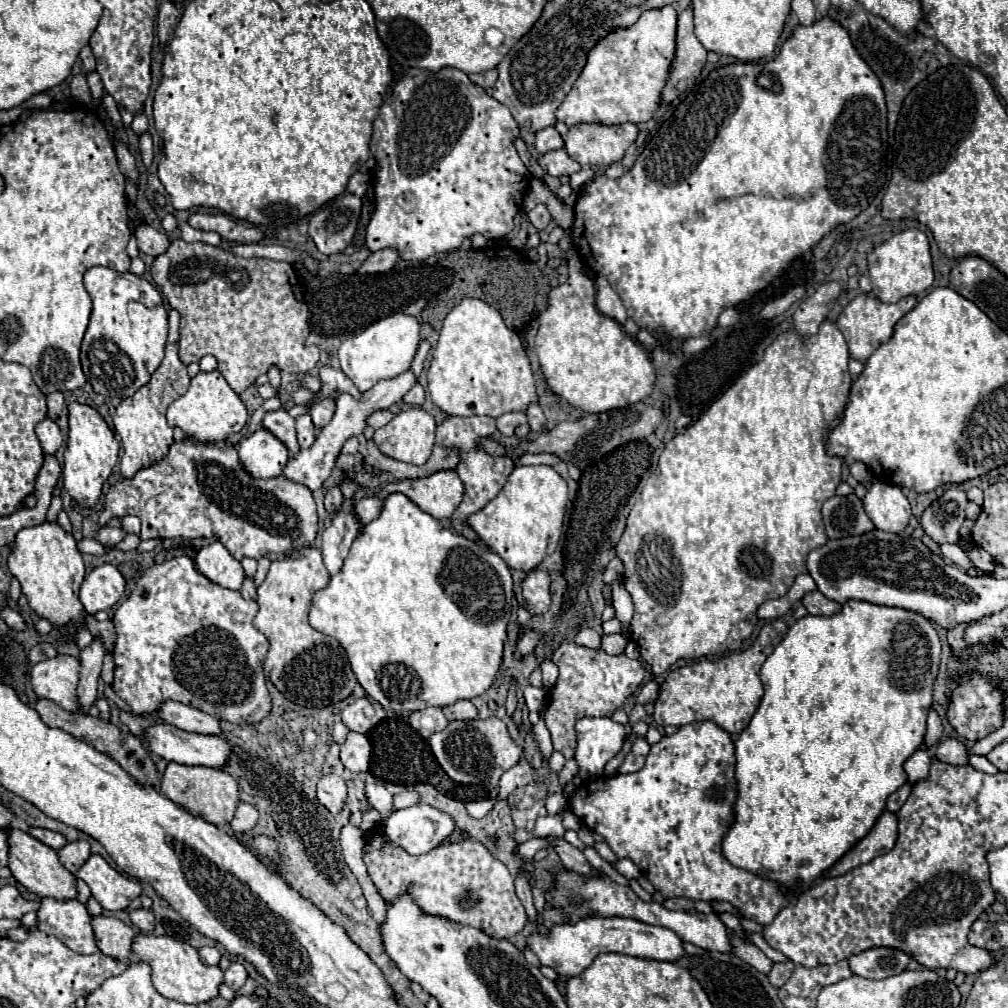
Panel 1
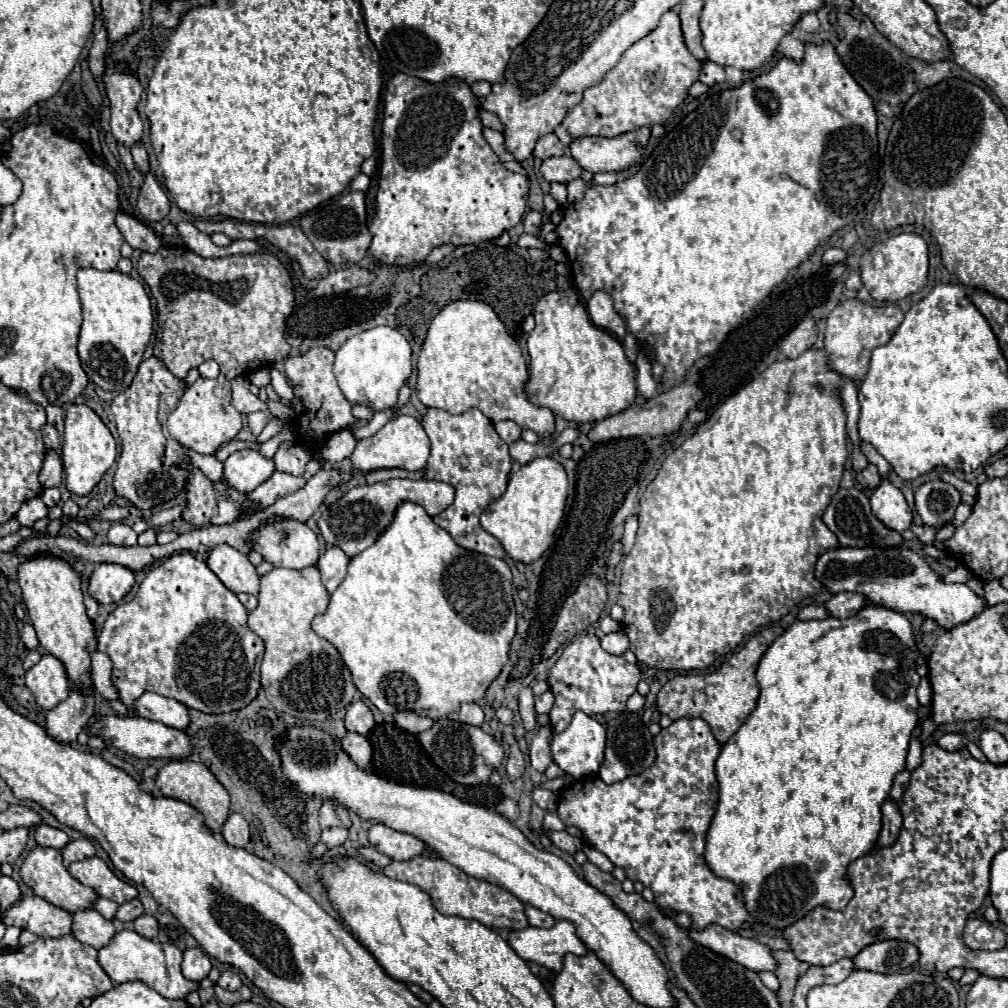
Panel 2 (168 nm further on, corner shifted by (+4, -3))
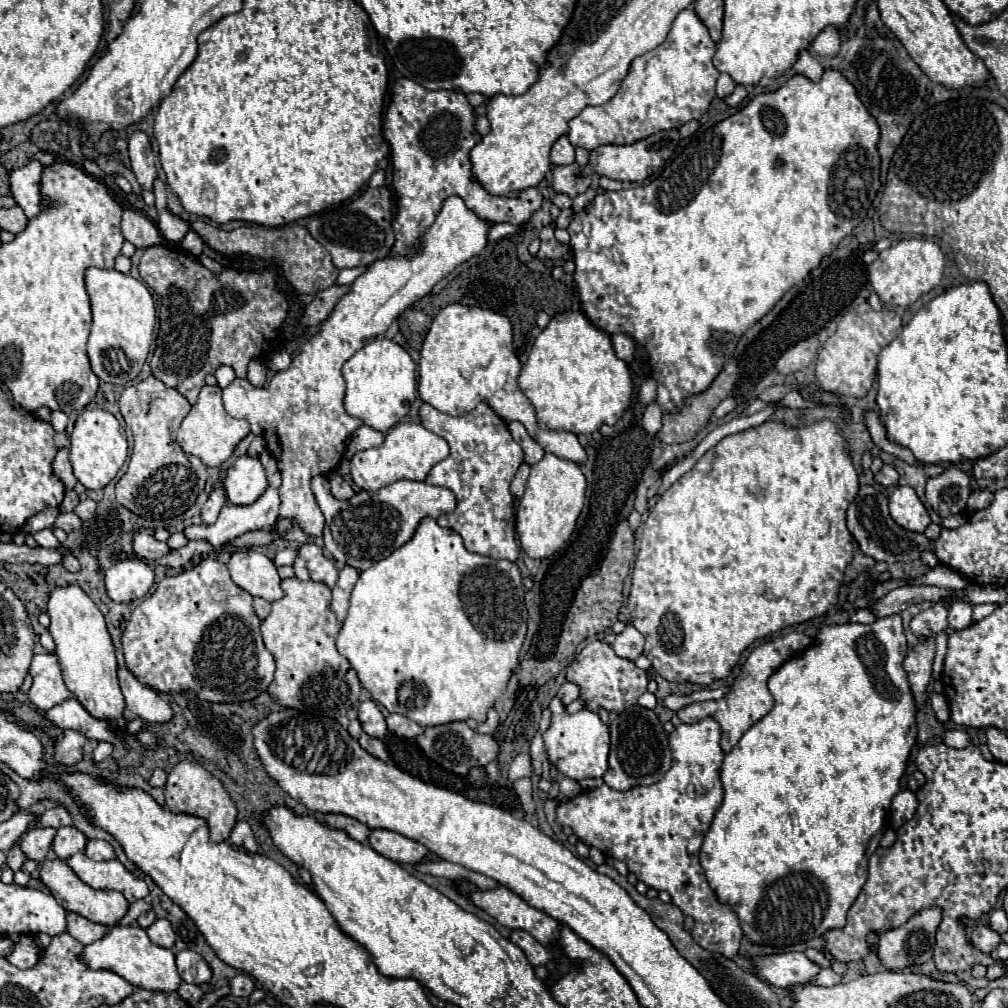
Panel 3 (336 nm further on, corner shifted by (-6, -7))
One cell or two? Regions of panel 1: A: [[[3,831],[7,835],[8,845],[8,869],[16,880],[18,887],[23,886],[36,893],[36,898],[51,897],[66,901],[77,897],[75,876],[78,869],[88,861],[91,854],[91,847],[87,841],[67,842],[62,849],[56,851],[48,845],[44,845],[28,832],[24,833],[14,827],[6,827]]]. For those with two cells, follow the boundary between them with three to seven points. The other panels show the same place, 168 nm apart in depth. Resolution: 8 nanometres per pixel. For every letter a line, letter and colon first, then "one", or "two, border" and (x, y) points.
A: two, border (57, 851), (58, 860), (74, 876)

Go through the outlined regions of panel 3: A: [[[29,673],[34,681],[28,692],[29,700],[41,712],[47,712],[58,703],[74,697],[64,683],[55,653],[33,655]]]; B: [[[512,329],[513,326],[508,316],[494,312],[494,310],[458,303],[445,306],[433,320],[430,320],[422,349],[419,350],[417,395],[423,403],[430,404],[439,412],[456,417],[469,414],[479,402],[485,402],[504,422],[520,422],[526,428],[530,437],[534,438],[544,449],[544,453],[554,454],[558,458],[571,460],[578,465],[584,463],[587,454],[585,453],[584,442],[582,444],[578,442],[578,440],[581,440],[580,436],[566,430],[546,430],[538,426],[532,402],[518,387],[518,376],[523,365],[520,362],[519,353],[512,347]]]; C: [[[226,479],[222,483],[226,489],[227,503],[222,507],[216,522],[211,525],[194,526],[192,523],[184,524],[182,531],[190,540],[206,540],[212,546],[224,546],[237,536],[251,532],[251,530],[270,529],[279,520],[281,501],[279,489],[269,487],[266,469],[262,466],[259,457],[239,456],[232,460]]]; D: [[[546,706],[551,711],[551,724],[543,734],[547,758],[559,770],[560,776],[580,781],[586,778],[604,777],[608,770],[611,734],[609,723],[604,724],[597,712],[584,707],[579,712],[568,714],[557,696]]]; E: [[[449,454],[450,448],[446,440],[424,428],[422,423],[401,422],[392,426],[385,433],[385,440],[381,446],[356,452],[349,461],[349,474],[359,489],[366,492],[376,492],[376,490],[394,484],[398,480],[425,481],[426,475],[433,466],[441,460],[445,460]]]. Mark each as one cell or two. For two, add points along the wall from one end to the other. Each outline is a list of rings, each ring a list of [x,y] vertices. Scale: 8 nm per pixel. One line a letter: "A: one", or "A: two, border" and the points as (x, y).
A: one
B: one
C: two, border (269, 487), (250, 503), (227, 503)
D: one
E: one

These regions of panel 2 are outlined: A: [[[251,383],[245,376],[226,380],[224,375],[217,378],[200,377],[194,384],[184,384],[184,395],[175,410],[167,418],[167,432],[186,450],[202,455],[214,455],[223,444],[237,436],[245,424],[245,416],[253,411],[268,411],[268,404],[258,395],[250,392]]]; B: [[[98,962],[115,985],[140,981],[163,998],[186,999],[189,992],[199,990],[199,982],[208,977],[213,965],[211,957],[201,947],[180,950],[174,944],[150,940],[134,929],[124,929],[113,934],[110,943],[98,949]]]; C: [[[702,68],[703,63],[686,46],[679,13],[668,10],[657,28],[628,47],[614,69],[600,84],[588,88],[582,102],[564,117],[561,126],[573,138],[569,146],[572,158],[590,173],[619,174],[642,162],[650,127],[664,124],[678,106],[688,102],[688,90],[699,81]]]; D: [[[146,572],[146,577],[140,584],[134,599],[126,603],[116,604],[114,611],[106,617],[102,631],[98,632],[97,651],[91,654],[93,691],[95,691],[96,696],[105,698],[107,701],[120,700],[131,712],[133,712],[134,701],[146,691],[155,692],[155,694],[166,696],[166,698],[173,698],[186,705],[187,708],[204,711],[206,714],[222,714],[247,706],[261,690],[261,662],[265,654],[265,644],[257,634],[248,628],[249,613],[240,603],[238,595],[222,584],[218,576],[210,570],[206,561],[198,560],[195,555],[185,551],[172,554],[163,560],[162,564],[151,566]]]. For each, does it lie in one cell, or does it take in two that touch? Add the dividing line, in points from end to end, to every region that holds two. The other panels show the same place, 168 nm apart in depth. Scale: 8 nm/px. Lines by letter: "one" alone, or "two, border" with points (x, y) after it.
A: two, border (230, 381), (230, 402), (244, 416)
B: two, border (183, 951), (180, 959), (181, 973), (187, 979), (198, 982)
C: two, border (649, 127), (641, 125), (613, 137), (583, 135), (573, 139)
D: two, border (97, 651), (103, 651), (111, 659), (111, 680), (118, 692), (119, 699)

